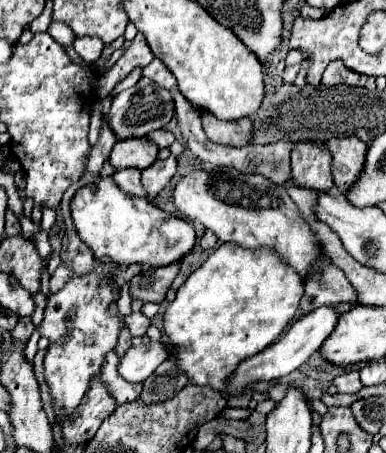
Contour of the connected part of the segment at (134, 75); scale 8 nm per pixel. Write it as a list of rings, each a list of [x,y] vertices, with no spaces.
[[[136,67],[124,80],[119,82],[115,88],[113,89],[112,93],[114,96],[118,95],[123,90],[126,90],[132,86],[135,86],[142,77],[142,69]]]

